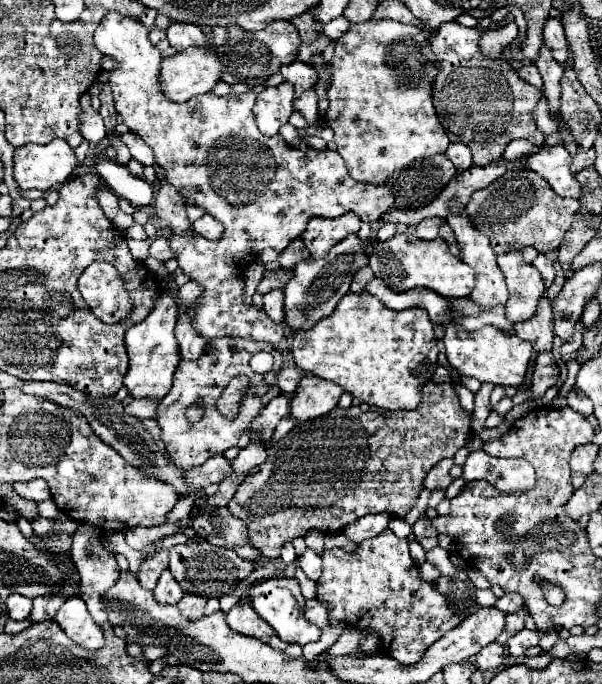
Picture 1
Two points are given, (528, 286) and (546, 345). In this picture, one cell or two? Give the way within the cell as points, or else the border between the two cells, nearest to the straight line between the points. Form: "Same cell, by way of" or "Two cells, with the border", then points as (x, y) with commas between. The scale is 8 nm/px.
Two cells, with the border (514, 324), (523, 321), (528, 321), (529, 319), (536, 317), (538, 306), (540, 305), (540, 302), (544, 300), (544, 298), (546, 297)

